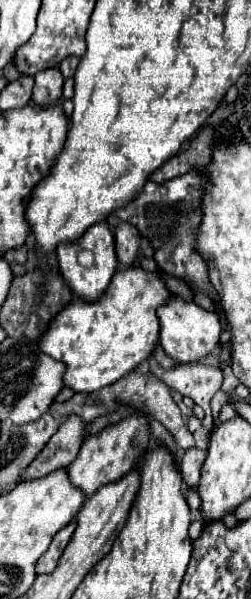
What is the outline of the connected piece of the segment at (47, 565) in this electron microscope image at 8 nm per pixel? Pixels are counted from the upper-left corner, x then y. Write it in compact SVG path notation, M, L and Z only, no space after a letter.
M68 522L68 524L54 536L50 548L46 550L46 554L40 556L40 560L38 560L38 564L36 564L36 572L38 572L38 574L50 574L50 572L56 568L58 558L62 556L62 552L64 552L64 548L66 548L68 540L72 538L72 532L74 532L74 530L76 530L76 522Z

